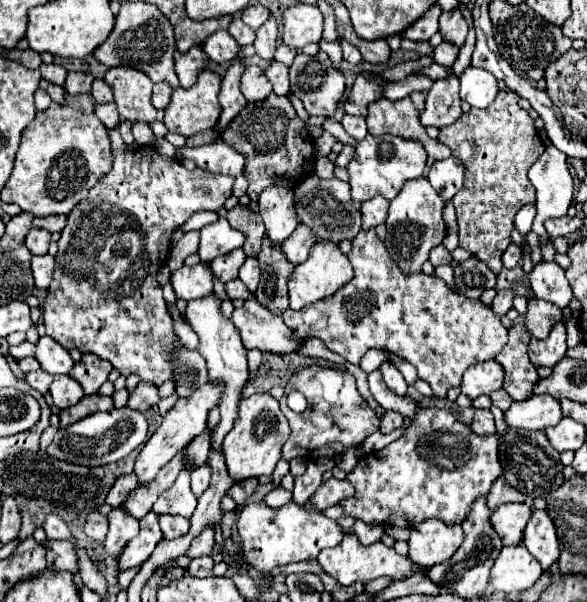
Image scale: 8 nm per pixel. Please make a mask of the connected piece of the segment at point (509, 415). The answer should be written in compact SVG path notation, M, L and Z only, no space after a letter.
M541 394L541 396L531 396L529 400L523 400L523 402L515 402L505 412L505 418L507 418L507 424L515 428L545 430L553 424L559 424L563 414L557 398L549 394Z

